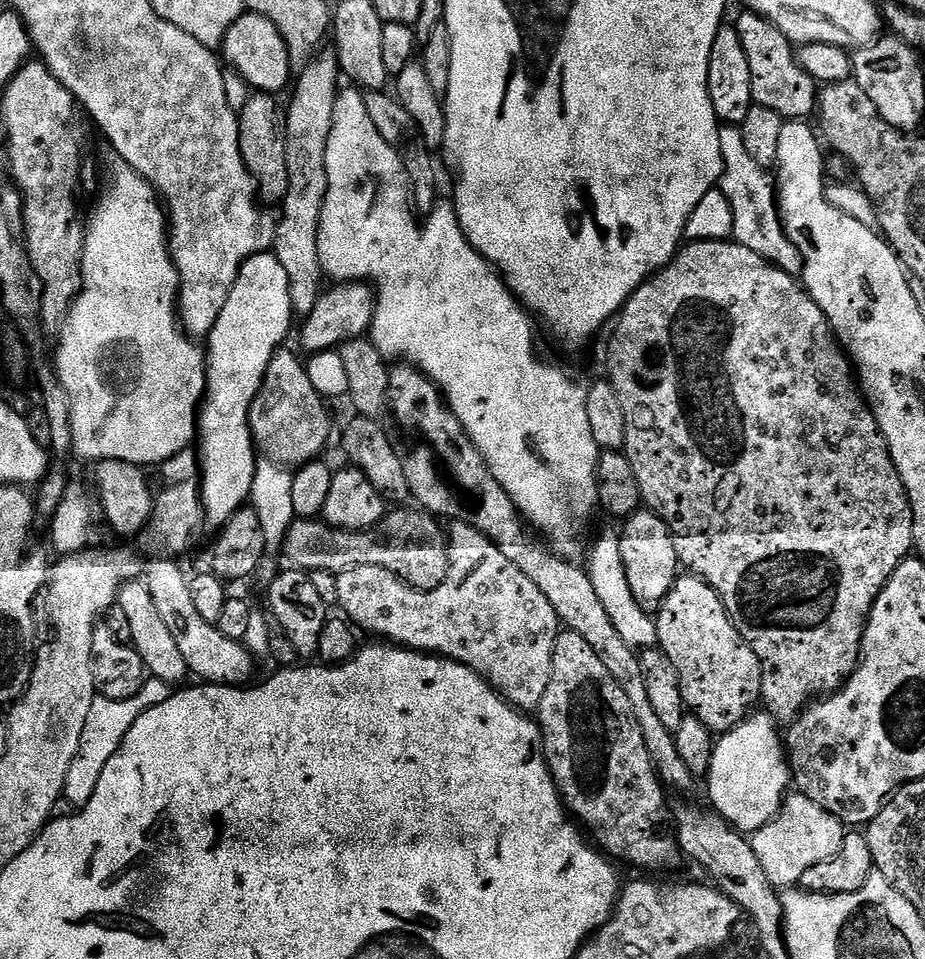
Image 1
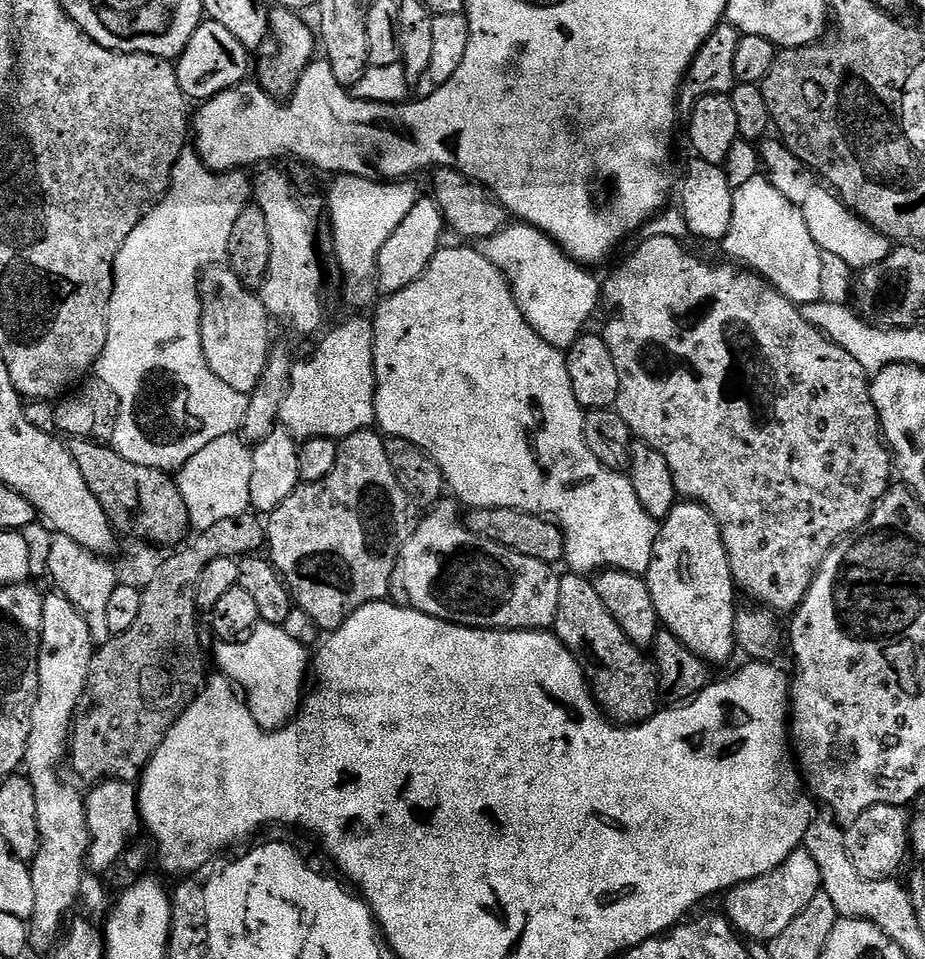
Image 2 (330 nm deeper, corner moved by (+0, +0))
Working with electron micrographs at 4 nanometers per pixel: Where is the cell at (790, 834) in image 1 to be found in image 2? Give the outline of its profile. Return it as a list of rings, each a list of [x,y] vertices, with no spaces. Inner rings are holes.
[[[802,846],[786,858],[770,874],[762,874],[745,884],[738,884],[727,893],[723,911],[733,929],[741,937],[752,942],[770,942],[814,902],[814,898],[822,890],[818,862]]]

